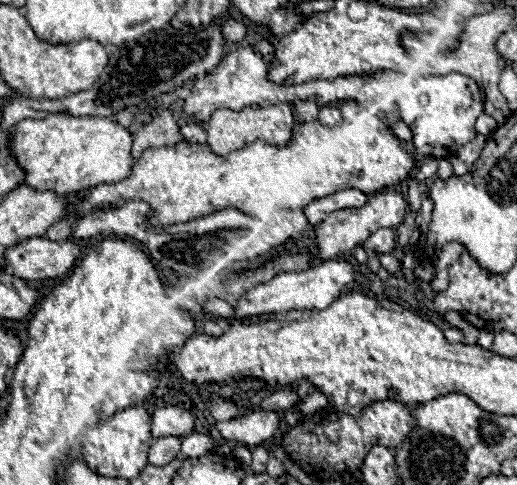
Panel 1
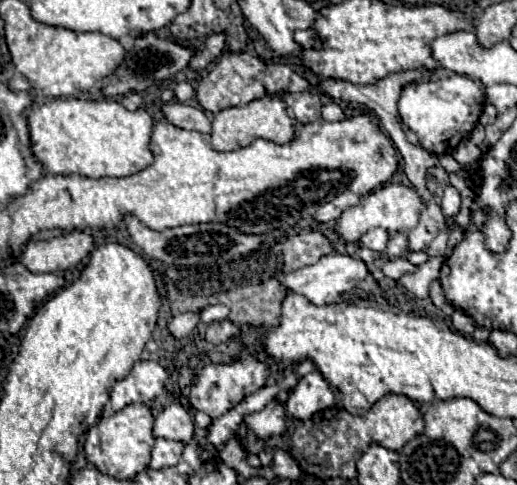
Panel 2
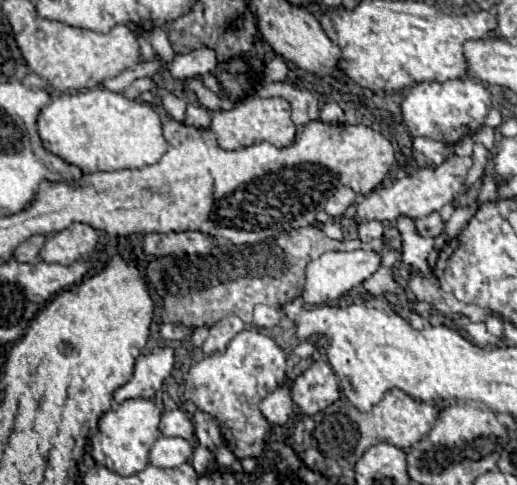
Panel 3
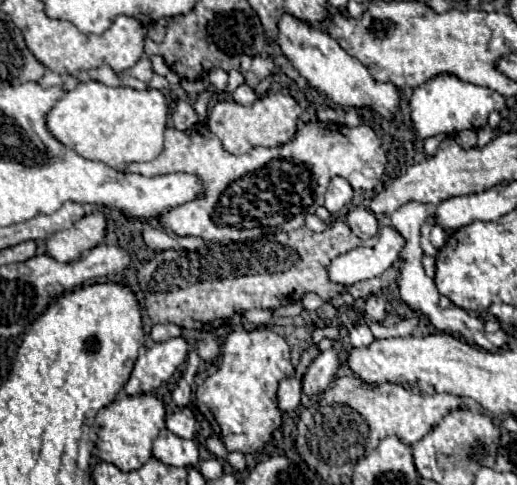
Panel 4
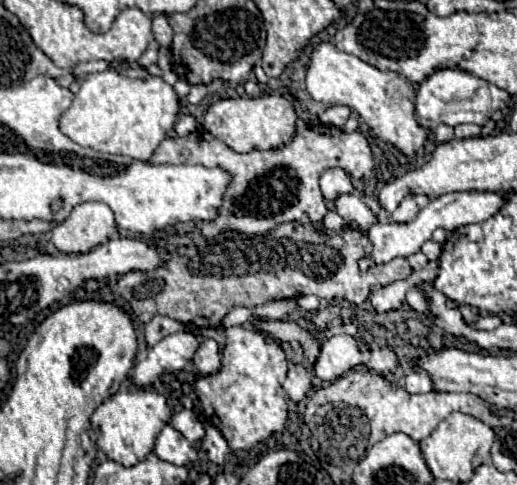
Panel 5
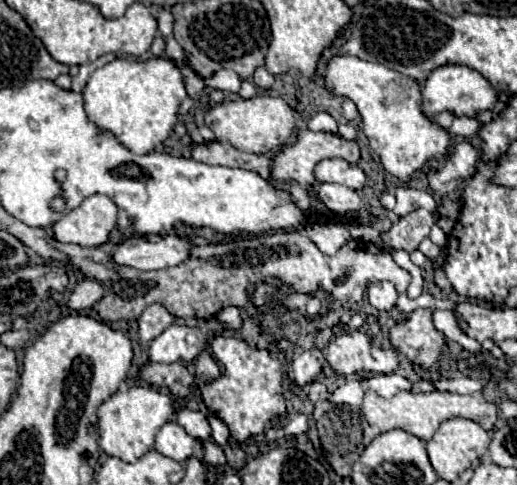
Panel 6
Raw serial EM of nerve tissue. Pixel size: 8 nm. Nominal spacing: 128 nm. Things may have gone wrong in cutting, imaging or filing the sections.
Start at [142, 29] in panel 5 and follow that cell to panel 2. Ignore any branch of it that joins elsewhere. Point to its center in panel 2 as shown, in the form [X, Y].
[59, 63]

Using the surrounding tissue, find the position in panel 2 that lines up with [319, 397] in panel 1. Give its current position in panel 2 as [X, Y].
[317, 400]

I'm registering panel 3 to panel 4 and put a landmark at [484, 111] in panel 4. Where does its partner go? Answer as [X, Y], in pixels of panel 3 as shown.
[484, 111]

